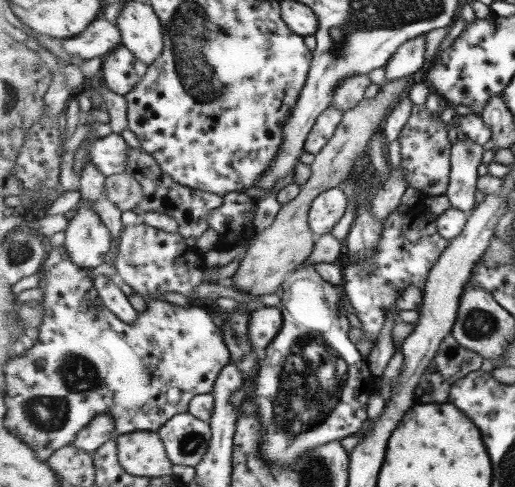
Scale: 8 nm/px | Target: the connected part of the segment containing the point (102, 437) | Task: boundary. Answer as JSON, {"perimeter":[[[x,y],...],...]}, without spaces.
{"perimeter":[[[107,412],[92,419],[92,422],[80,431],[71,442],[76,448],[95,452],[110,439],[118,438],[115,418]]]}

